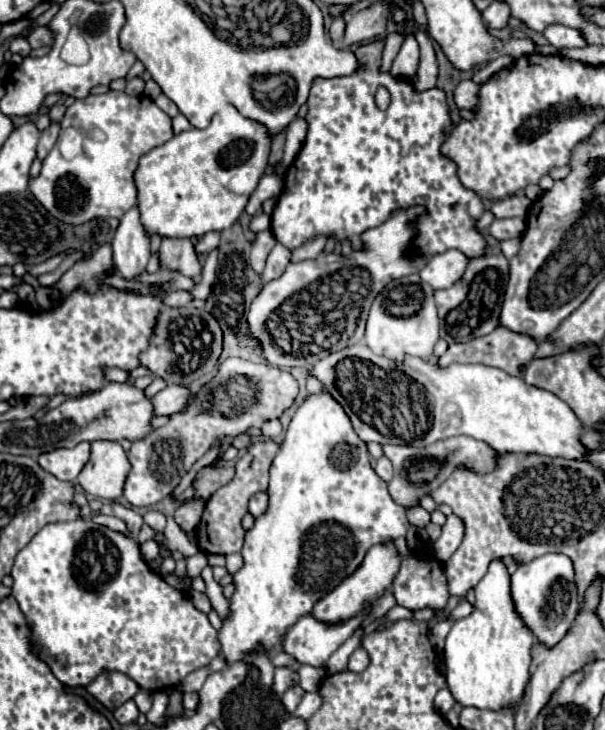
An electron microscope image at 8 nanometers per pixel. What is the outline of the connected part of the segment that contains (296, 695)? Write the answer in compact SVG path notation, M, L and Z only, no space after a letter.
M293 686L293 688L289 688L289 690L281 696L281 702L283 702L285 710L287 710L287 712L293 712L293 710L297 708L297 704L301 702L301 696L303 696L303 694L305 694L305 692L303 692L301 686Z

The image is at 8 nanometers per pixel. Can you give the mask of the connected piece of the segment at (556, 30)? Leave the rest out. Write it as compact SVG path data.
M551 24L547 30L545 30L545 36L547 40L555 46L555 48L575 48L575 46L585 46L585 40L583 36L577 32L577 30L571 30L563 24Z

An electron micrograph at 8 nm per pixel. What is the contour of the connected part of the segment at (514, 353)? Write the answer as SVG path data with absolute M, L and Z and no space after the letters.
M495 328L491 334L487 336L479 336L473 338L465 344L453 344L447 348L447 352L441 356L439 364L451 364L451 362L463 362L463 364L485 364L485 366L493 366L493 368L501 368L511 376L521 376L519 368L527 366L527 362L535 356L537 350L537 342L529 340L529 336L521 336L517 332L509 332L505 328Z

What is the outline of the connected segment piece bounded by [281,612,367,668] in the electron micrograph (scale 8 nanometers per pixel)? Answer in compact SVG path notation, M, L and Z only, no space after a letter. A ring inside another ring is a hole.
M367 612L361 616L355 616L349 620L349 624L317 624L313 616L303 616L287 634L281 644L281 650L293 656L299 664L309 666L323 666L327 658L359 628L361 620Z

